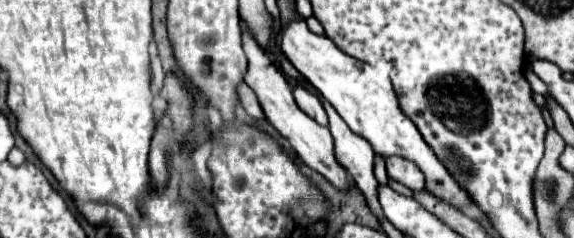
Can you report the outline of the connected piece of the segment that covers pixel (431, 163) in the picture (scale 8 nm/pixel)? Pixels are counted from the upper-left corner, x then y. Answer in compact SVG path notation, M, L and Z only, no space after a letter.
M293 19L283 27L281 51L297 67L297 71L303 77L307 77L307 81L311 81L311 85L317 87L319 93L333 105L333 109L349 125L349 129L355 131L357 135L365 137L371 143L375 153L379 153L383 157L399 155L399 157L415 161L427 177L425 189L429 193L445 199L447 203L451 203L453 207L457 207L461 211L467 209L467 213L473 219L481 217L481 213L477 211L477 207L473 205L469 195L459 187L459 183L455 183L455 179L449 175L449 171L441 165L441 161L435 157L435 153L423 141L417 127L411 123L411 119L407 119L401 113L397 95L395 95L391 79L389 79L389 63L381 61L377 65L369 65L369 63L363 63L363 61L343 53L329 37L315 35L313 31L309 31L305 19Z

